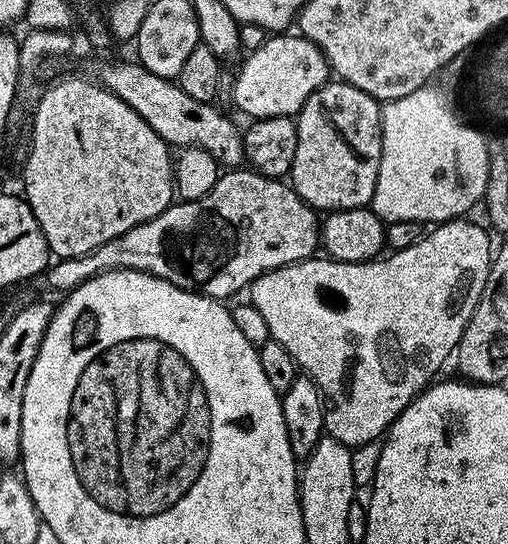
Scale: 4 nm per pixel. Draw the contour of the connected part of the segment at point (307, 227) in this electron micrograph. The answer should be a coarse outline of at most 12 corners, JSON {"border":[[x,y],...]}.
{"border":[[229,168],[197,202],[35,285],[64,296],[138,270],[229,300],[314,257],[319,214],[288,181]]}

